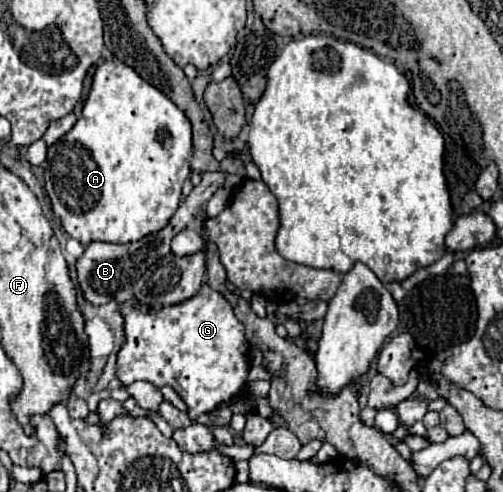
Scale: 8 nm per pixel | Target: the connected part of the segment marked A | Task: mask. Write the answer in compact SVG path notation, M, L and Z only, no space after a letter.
M108 59L96 67L92 91L76 125L48 149L46 163L50 175L46 175L46 191L66 233L82 245L92 241L132 243L160 231L176 213L182 185L190 175L190 155L192 127L182 109L174 107L162 91L146 83L132 67Z

